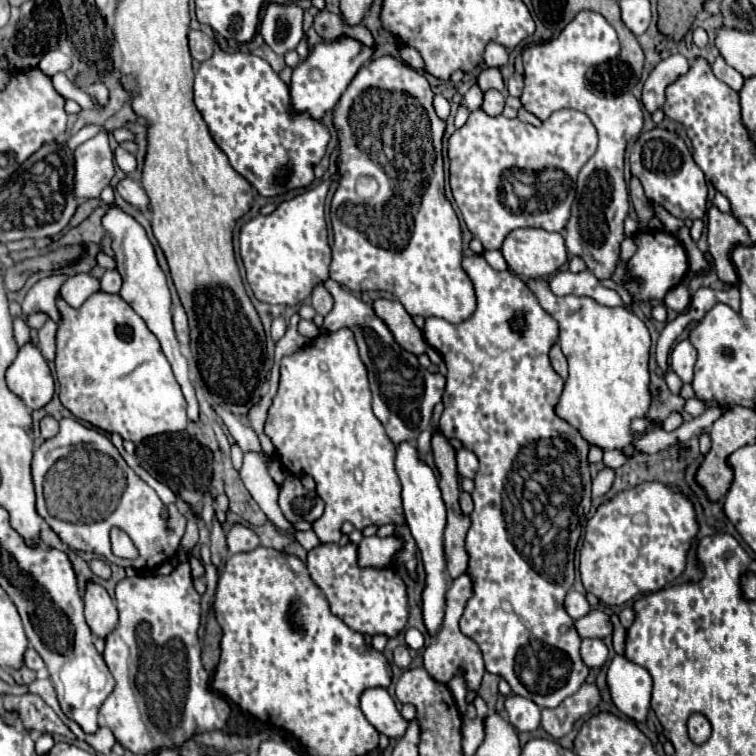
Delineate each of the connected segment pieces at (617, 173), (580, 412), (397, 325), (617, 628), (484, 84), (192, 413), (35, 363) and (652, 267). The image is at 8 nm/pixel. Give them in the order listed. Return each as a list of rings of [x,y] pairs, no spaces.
[[[582,10],[560,32],[558,38],[544,44],[528,46],[524,60],[524,92],[522,106],[540,120],[548,120],[552,112],[572,108],[584,112],[598,130],[598,148],[578,174],[576,200],[566,224],[566,248],[584,258],[588,270],[602,280],[610,278],[618,262],[618,246],[624,240],[624,220],[628,216],[628,190],[622,176],[626,146],[642,130],[642,108],[632,94],[620,94],[616,100],[598,98],[586,88],[586,70],[602,64],[620,52],[616,30],[598,12]]]
[[[544,278],[528,280],[526,284],[542,308],[560,324],[558,342],[568,360],[570,376],[556,414],[578,428],[588,444],[596,444],[602,450],[624,448],[632,440],[632,418],[644,416],[650,406],[650,334],[646,324],[626,306],[608,308],[588,296],[556,296]]]
[[[376,300],[374,310],[376,310],[376,316],[382,318],[384,324],[390,328],[396,342],[404,350],[416,356],[426,352],[428,344],[422,336],[422,330],[416,328],[416,324],[412,322],[412,316],[404,310],[404,306],[398,300]]]
[[[616,614],[610,617],[612,626],[614,626],[614,632],[612,632],[612,646],[616,650],[616,654],[624,654],[624,636],[626,636],[626,630],[622,628],[620,620]]]
[[[484,68],[478,76],[478,86],[480,90],[504,90],[504,80],[500,76],[500,70],[498,68]]]
[[[106,186],[100,194],[100,202],[104,206],[108,206],[106,214],[102,216],[102,226],[106,230],[106,234],[112,240],[112,250],[114,250],[114,258],[116,258],[116,270],[122,276],[122,290],[120,296],[138,312],[140,318],[144,318],[146,326],[152,330],[152,334],[158,338],[158,342],[162,344],[162,350],[174,370],[174,376],[184,392],[184,398],[188,402],[188,418],[196,420],[198,418],[198,402],[194,396],[194,388],[188,380],[188,364],[186,358],[180,354],[178,348],[178,340],[172,328],[172,300],[170,300],[170,290],[166,284],[166,276],[162,272],[162,268],[158,266],[156,254],[154,254],[154,246],[146,236],[146,230],[130,216],[126,214],[122,208],[118,208],[114,204],[114,190],[110,186]]]
[[[28,342],[26,346],[22,346],[22,348],[18,350],[16,360],[12,362],[12,366],[10,366],[8,372],[6,372],[6,384],[8,384],[8,388],[10,388],[30,410],[40,410],[40,408],[44,408],[44,406],[52,400],[54,380],[52,380],[50,368],[48,368],[46,360],[42,358],[40,350],[38,350],[32,342]]]
[[[638,230],[634,242],[636,242],[636,252],[626,264],[628,278],[624,280],[624,288],[638,302],[664,300],[668,290],[680,284],[684,274],[688,272],[688,254],[684,246],[670,232],[664,230]]]

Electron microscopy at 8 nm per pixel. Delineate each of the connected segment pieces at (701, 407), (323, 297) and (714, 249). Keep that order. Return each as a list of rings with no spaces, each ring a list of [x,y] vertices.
[[[696,397],[686,400],[684,405],[684,411],[691,414],[693,417],[702,415],[706,409],[706,403],[698,400]]]
[[[318,284],[314,290],[312,290],[312,308],[316,310],[316,314],[320,316],[326,316],[330,310],[332,310],[332,296],[330,292]]]
[[[712,206],[706,216],[708,216],[708,248],[714,260],[716,274],[722,282],[736,284],[738,276],[730,260],[730,252],[738,244],[744,246],[752,244],[748,238],[748,230],[732,214],[720,212],[716,206]]]

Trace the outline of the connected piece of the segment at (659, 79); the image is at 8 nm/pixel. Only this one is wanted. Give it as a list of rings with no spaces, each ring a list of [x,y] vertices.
[[[674,54],[666,60],[662,60],[652,74],[648,76],[648,80],[644,82],[642,88],[642,102],[644,108],[652,114],[656,110],[660,110],[664,106],[664,98],[666,98],[666,88],[676,82],[678,76],[686,74],[690,70],[688,60],[682,54]]]

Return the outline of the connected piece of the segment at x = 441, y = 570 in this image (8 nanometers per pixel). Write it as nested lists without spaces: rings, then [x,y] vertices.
[[[400,442],[400,446],[396,446],[396,474],[402,482],[402,504],[404,504],[404,514],[406,514],[406,522],[410,526],[410,532],[418,544],[418,550],[422,554],[422,562],[426,568],[426,590],[422,594],[424,598],[424,624],[428,628],[428,632],[434,636],[440,626],[442,626],[442,618],[444,618],[444,594],[446,594],[446,586],[448,586],[448,574],[446,574],[446,564],[444,564],[444,528],[446,528],[446,506],[440,494],[440,486],[438,486],[438,478],[434,474],[434,470],[422,460],[420,452],[416,450],[416,446],[412,442]]]

